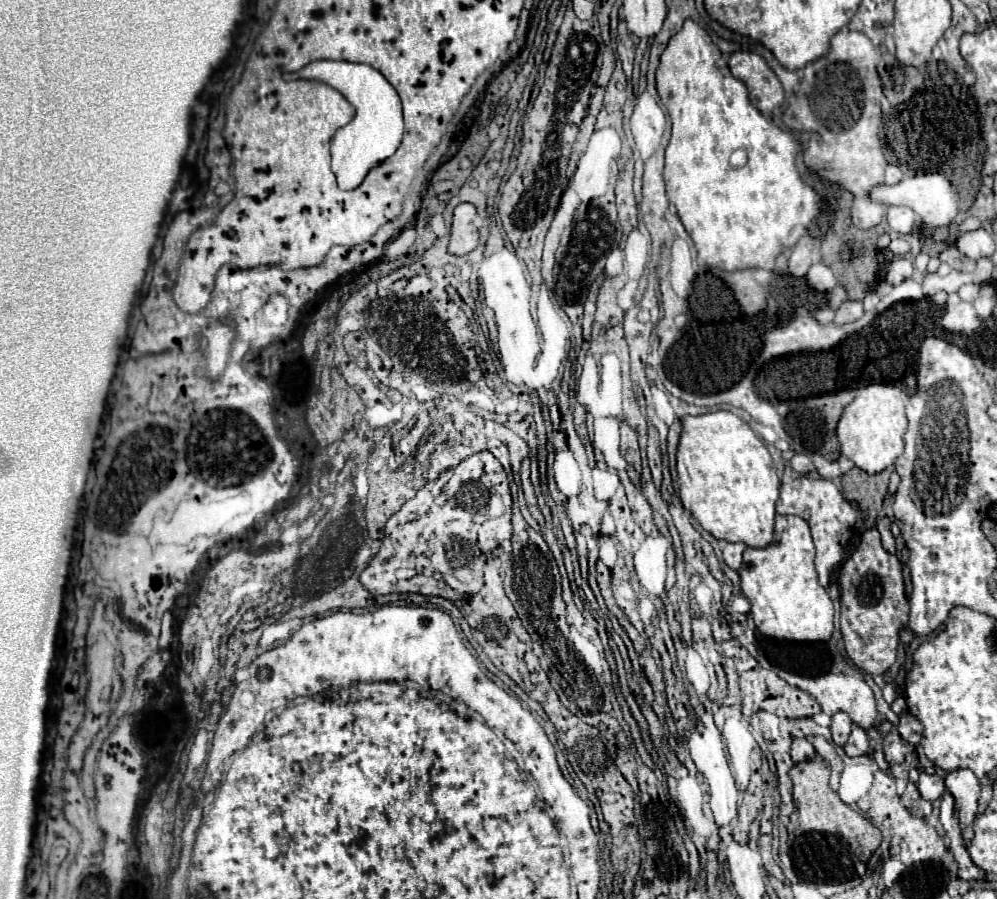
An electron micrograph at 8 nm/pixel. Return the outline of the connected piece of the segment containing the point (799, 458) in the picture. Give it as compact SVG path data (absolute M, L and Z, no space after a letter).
M795 454L795 456L791 458L791 468L793 468L795 472L799 472L799 474L807 474L807 472L815 470L813 462L811 462L805 454Z

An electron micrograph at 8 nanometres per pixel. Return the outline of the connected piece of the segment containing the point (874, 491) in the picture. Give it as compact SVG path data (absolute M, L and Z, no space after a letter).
M851 468L847 474L841 476L841 484L843 484L843 498L847 502L855 502L857 508L861 508L865 514L861 530L869 530L875 524L875 518L881 512L883 500L887 496L889 470L869 476L859 468Z

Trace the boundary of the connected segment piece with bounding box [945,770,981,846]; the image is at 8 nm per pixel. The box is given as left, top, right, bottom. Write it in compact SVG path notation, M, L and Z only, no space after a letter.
M957 770L945 778L945 788L955 798L955 804L959 808L961 836L965 840L965 846L969 846L969 842L973 840L971 826L973 826L973 820L977 816L977 800L979 800L979 792L981 792L979 780L969 770Z

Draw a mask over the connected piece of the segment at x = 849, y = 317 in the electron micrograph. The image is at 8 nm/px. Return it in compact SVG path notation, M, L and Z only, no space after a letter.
M847 300L845 304L841 304L841 308L835 312L835 324L843 326L849 322L855 322L863 316L863 302L855 302L855 300Z

